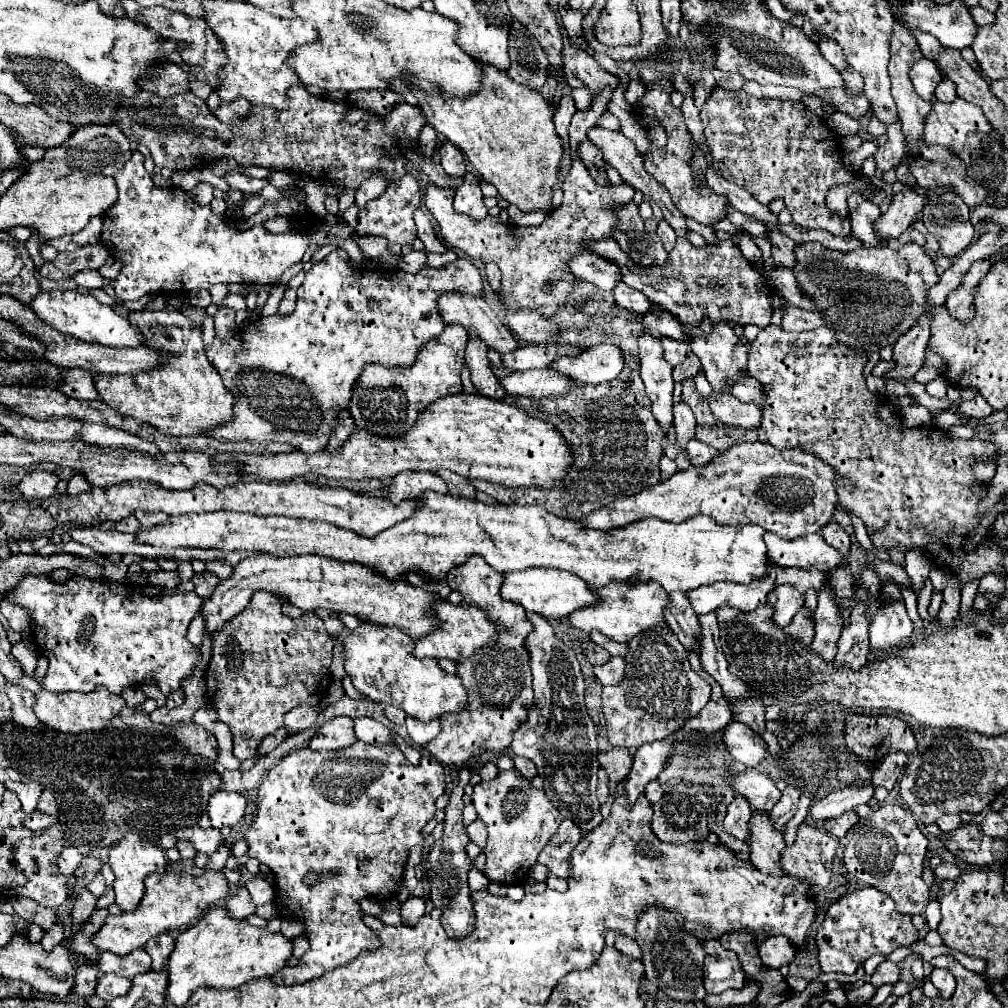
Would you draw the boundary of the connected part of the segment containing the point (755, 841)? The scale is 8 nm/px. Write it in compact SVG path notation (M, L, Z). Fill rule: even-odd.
M754 812L748 822L748 842L752 848L750 862L756 862L758 870L770 872L770 874L784 874L782 866L778 864L778 858L784 850L784 836L780 830L774 830L772 818L768 812Z

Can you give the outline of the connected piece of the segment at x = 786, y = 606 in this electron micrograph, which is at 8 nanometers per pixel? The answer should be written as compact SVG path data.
M776 586L768 594L768 604L774 610L772 622L776 622L780 628L786 628L792 622L792 616L804 606L804 596L796 594L792 586Z

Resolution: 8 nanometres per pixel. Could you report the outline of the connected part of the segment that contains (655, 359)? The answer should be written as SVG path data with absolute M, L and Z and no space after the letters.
M642 334L638 338L640 342L640 370L642 370L642 382L646 386L646 394L652 402L652 412L660 426L664 426L664 432L672 424L672 366L664 360L662 352L662 336Z

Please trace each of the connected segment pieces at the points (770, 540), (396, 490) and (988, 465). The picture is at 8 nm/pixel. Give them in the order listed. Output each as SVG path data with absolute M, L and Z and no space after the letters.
M768 532L766 546L768 560L780 566L796 566L804 570L836 570L844 560L848 560L846 554L826 544L818 532L804 534L794 540L784 540Z
M406 470L404 474L398 474L390 486L388 486L388 500L392 504L416 500L426 490L434 490L440 494L446 494L448 488L444 480L434 472L422 472L422 470Z
M980 460L980 462L974 464L976 478L980 478L984 482L990 482L994 478L994 472L996 472L996 462L994 460Z

